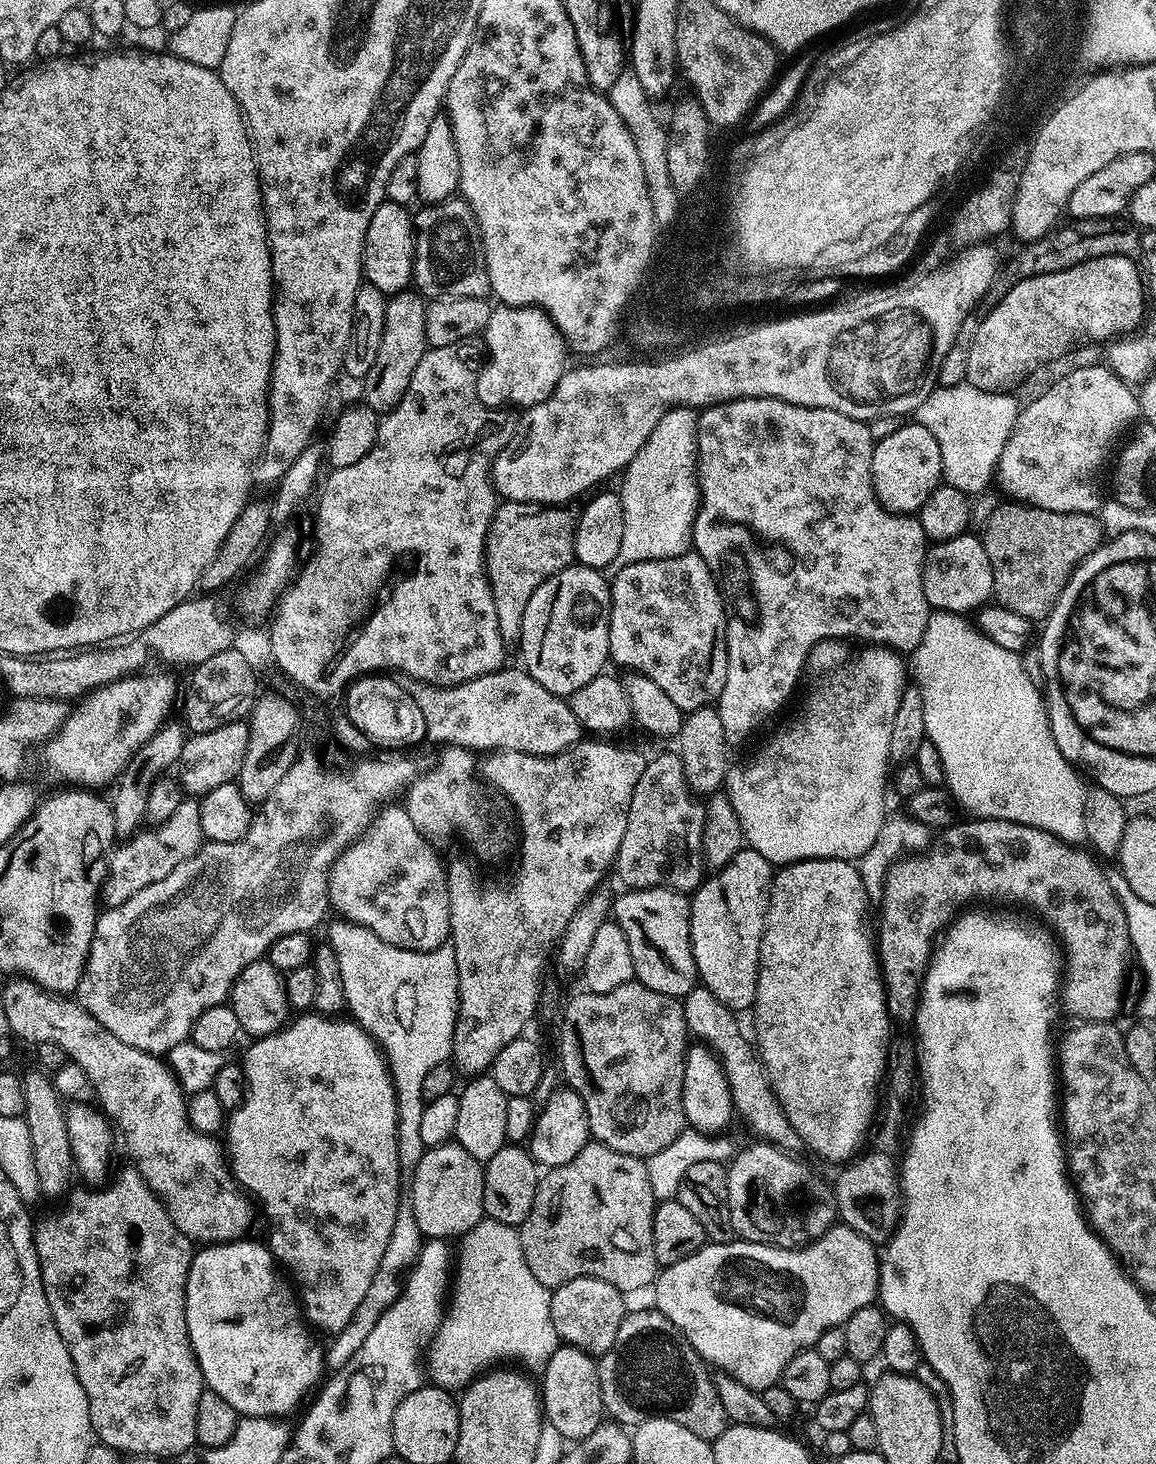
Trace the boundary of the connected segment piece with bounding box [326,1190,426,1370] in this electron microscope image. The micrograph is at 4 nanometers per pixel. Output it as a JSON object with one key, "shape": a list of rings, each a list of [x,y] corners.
{"shape":[[[401,1191],[398,1214],[394,1214],[394,1230],[390,1230],[390,1242],[386,1242],[380,1268],[374,1270],[374,1278],[370,1278],[366,1295],[362,1297],[362,1302],[358,1302],[358,1310],[354,1310],[350,1322],[346,1322],[344,1329],[331,1337],[332,1345],[327,1345],[326,1364],[329,1369],[335,1370],[346,1366],[346,1362],[350,1362],[354,1354],[358,1354],[358,1349],[362,1346],[362,1342],[366,1342],[370,1330],[378,1326],[378,1318],[382,1318],[382,1314],[386,1314],[386,1310],[390,1310],[390,1306],[394,1306],[394,1302],[402,1294],[404,1284],[407,1283],[409,1273],[416,1265],[416,1259],[420,1257],[420,1249],[425,1243],[425,1237],[420,1235],[418,1222],[414,1218],[411,1191]]]}

